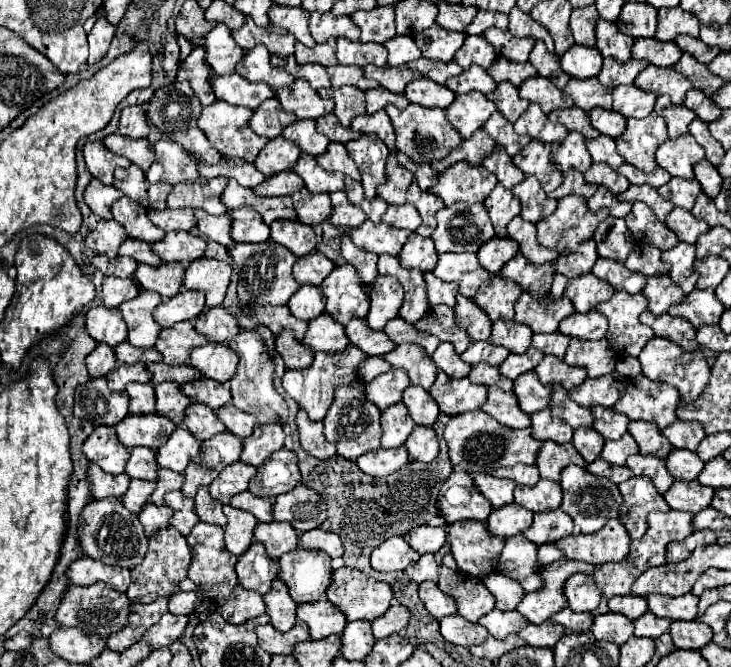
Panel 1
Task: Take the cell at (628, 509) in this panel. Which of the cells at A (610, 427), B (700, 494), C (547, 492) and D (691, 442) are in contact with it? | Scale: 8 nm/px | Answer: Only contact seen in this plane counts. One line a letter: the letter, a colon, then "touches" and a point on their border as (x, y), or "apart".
A: apart
B: touches (666, 502)
C: apart
D: apart

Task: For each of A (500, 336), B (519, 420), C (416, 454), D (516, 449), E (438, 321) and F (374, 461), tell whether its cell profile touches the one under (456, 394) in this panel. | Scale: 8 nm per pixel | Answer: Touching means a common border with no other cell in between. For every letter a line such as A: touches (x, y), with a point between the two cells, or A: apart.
A: apart
B: touches (485, 399)
C: apart
D: touches (464, 412)
E: apart
F: apart

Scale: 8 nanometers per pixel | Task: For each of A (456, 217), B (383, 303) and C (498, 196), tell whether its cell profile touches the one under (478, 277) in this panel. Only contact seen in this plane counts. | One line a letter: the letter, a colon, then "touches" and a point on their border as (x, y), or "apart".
A: touches (457, 252)
B: apart
C: apart

